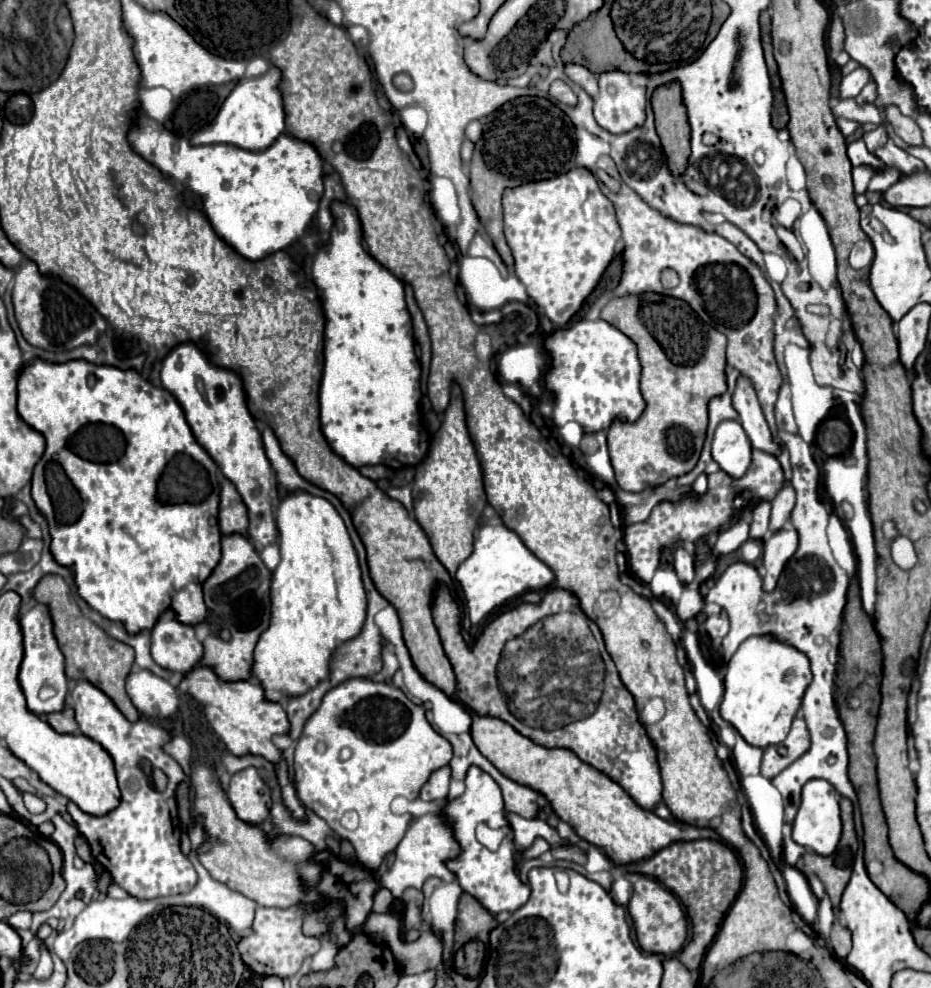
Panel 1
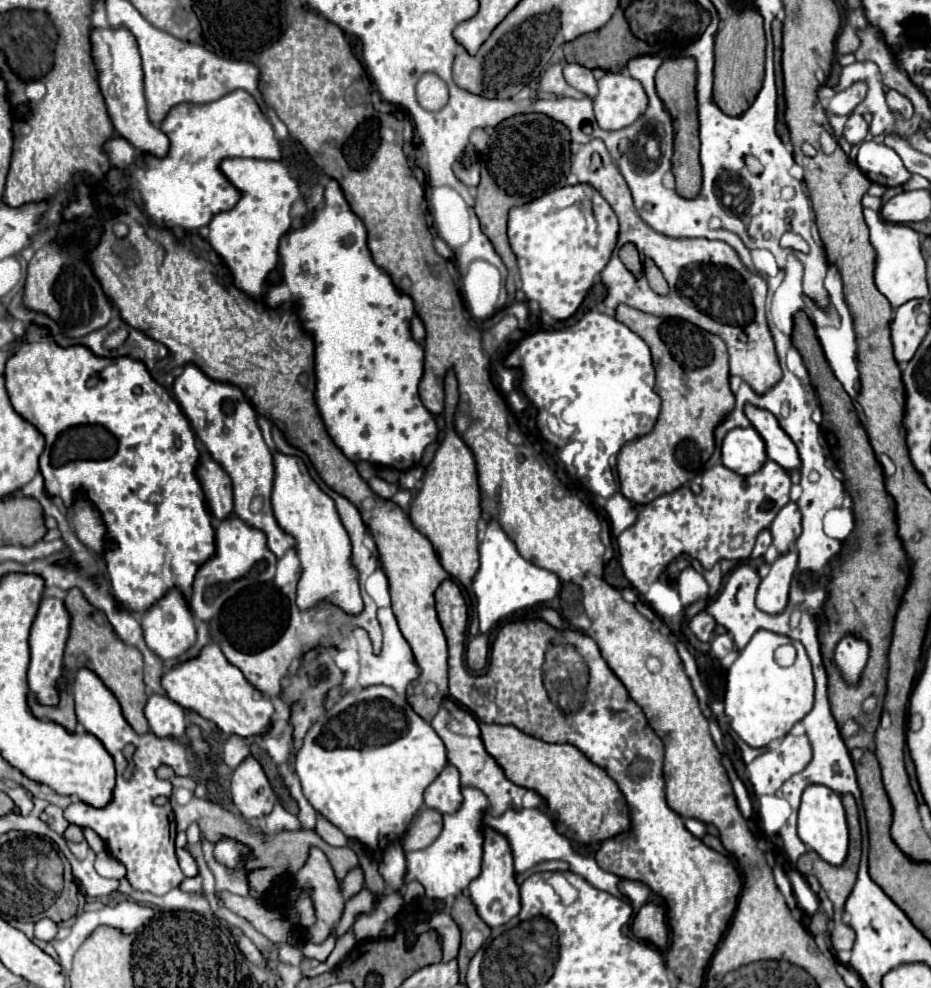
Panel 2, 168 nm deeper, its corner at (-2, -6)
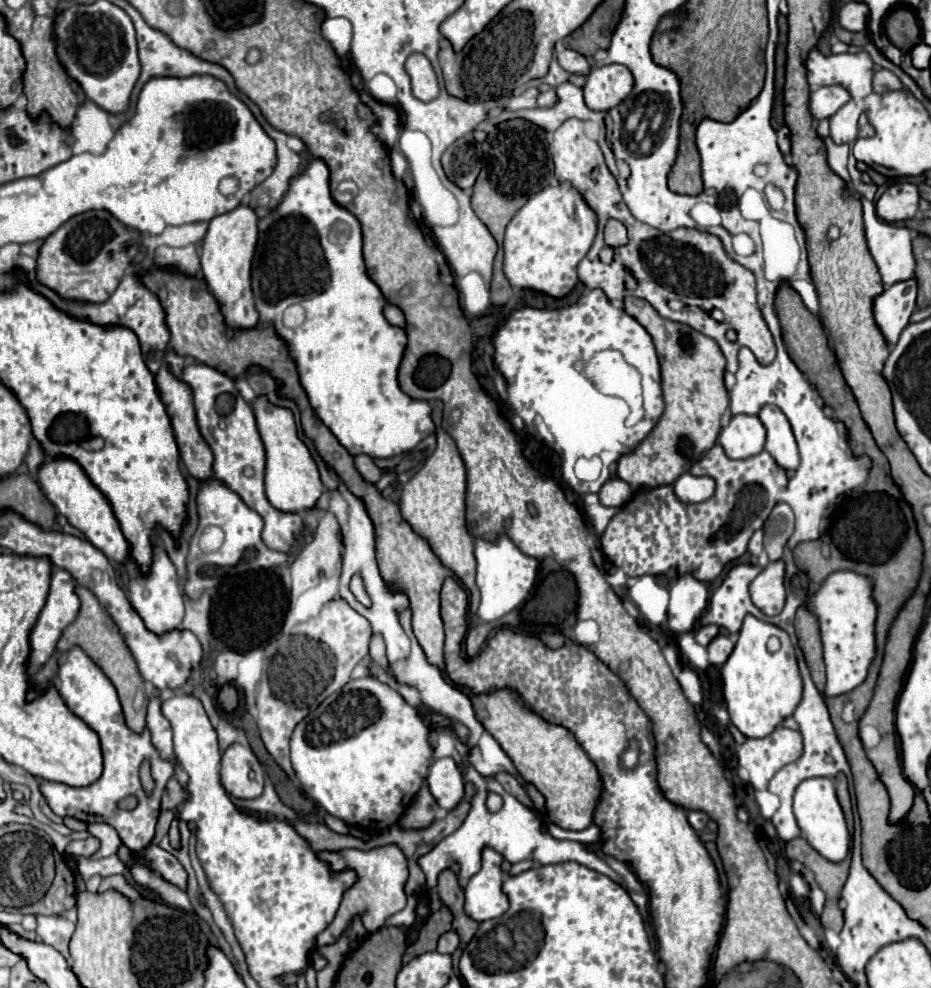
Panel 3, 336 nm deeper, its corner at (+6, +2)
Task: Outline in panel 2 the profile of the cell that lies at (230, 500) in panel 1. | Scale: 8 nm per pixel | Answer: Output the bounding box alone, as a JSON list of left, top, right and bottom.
[197,452,233,520]

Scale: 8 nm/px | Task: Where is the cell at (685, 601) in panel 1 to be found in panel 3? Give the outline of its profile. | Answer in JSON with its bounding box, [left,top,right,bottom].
[695,624,719,646]

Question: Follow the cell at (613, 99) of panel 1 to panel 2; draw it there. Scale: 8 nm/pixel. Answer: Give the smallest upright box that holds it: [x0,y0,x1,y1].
[593,72,647,130]

